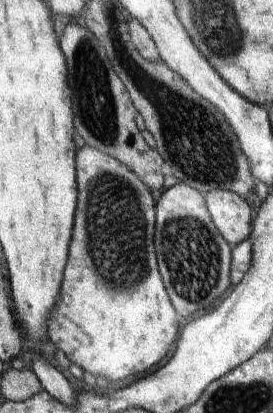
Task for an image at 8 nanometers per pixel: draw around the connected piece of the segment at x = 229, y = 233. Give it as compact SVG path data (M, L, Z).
M210 191L204 193L204 205L212 219L218 235L230 245L248 241L250 237L250 207L244 199L230 191Z

